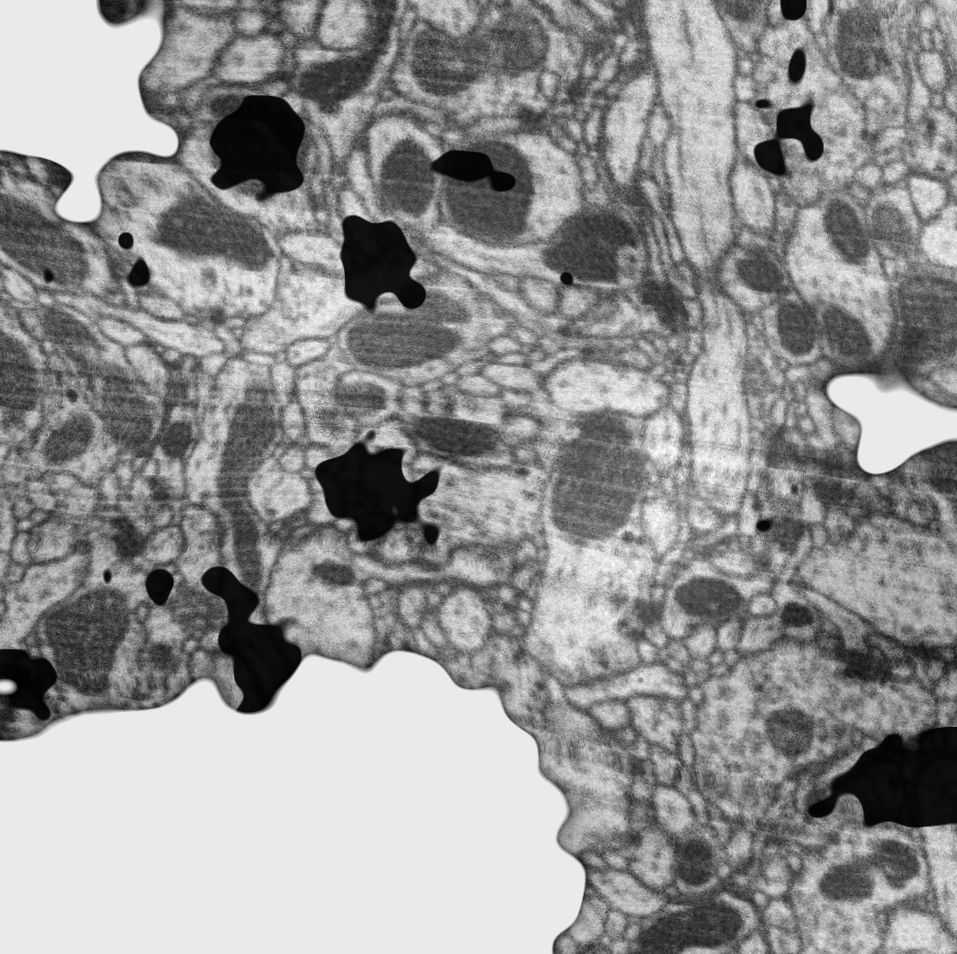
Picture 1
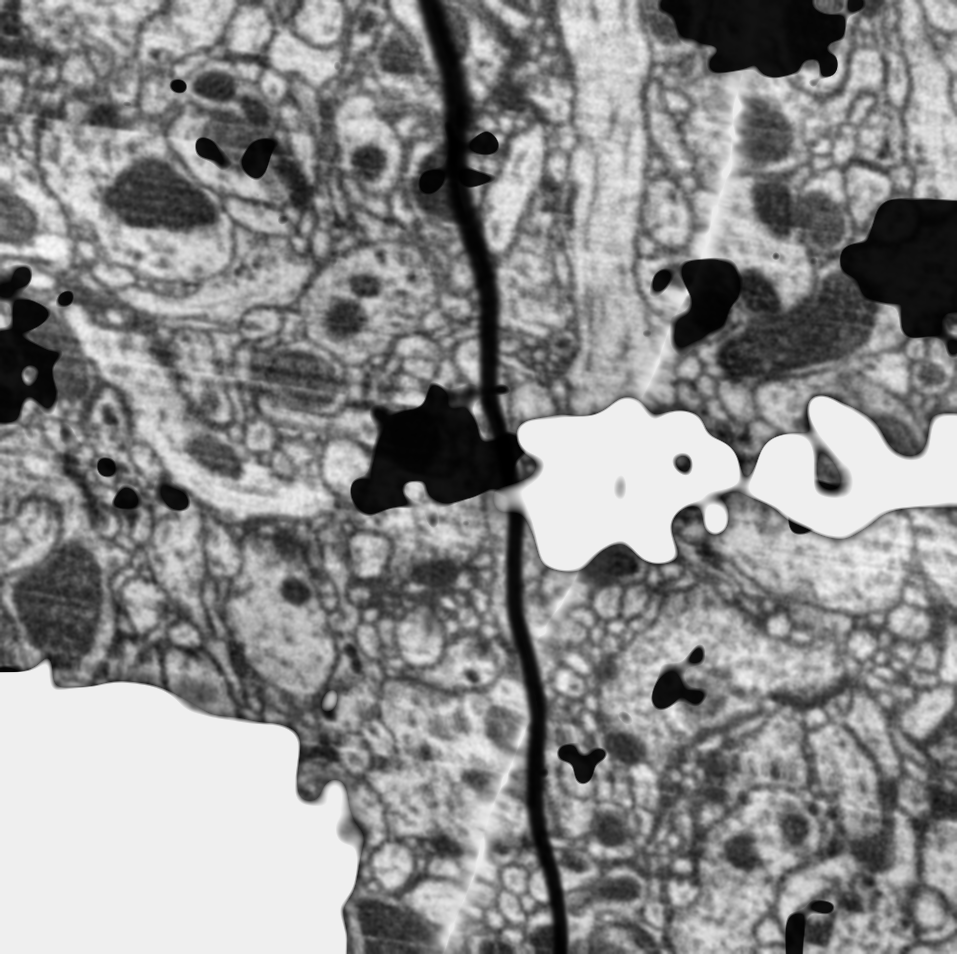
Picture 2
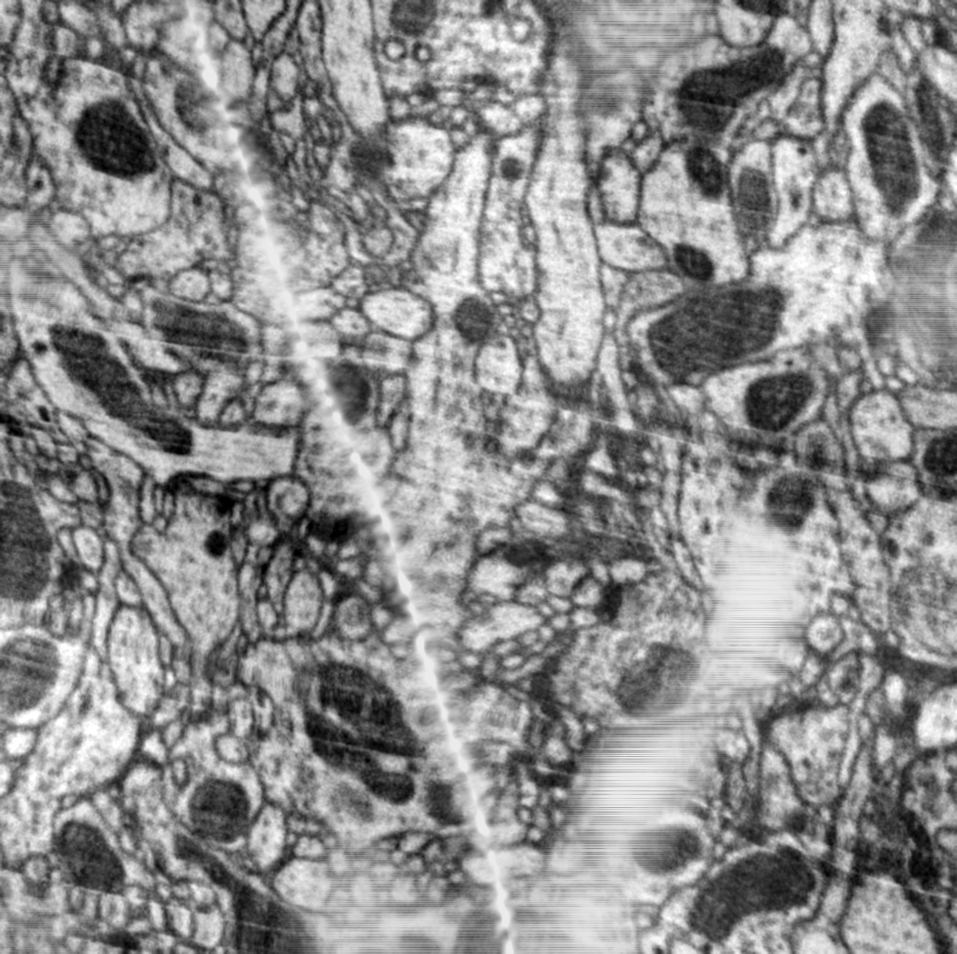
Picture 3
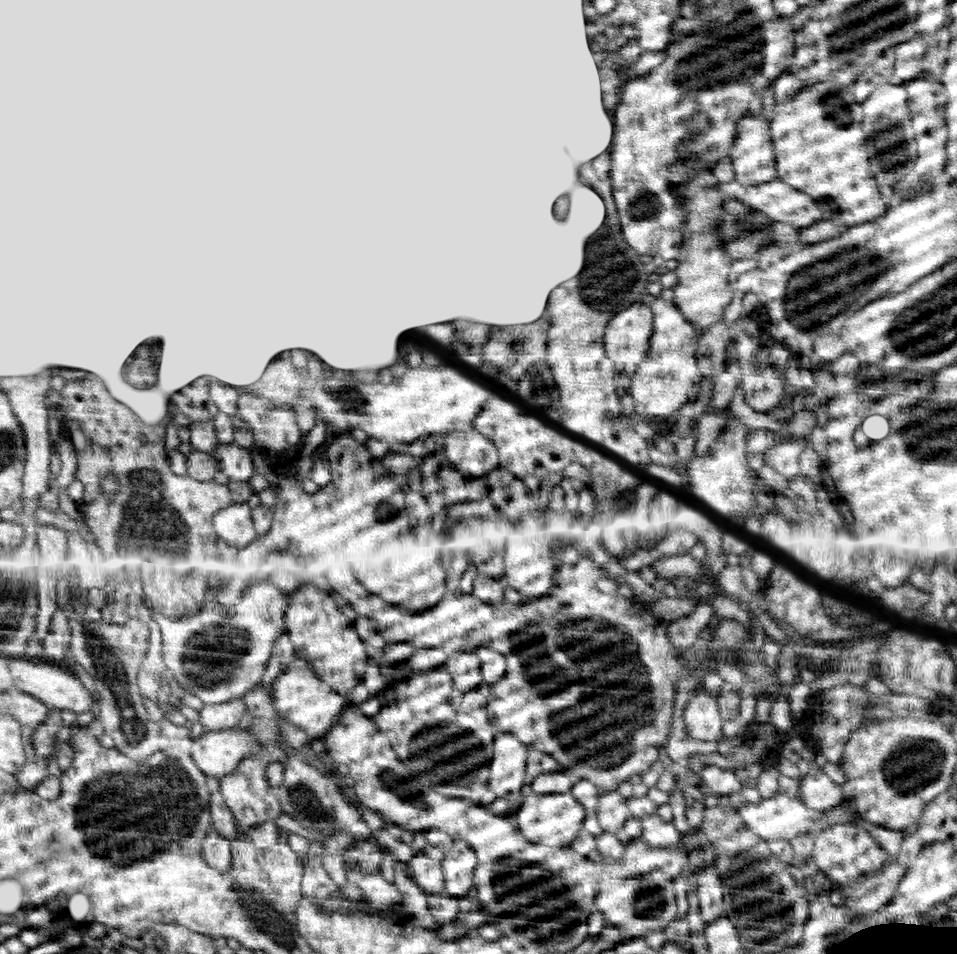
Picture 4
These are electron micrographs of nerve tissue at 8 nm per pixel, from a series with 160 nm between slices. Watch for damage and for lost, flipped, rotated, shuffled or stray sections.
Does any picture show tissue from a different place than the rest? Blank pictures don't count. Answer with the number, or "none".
none

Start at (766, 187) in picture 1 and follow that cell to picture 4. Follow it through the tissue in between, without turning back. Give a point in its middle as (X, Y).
(753, 159)

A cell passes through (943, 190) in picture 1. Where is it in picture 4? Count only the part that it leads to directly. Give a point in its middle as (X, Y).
(926, 99)

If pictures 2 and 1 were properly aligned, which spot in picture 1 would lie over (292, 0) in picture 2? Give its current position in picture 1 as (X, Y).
(321, 12)

